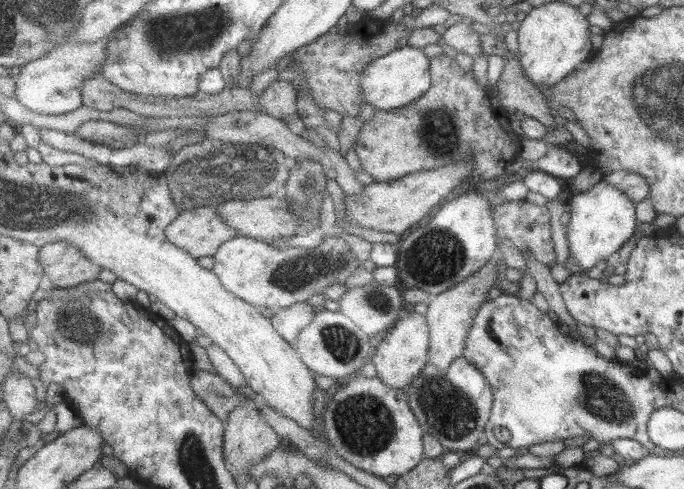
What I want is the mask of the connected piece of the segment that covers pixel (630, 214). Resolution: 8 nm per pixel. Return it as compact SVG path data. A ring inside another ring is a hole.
M601 180L585 192L576 192L567 202L567 211L570 218L565 227L565 238L569 243L570 256L583 269L590 269L600 260L605 261L607 256L618 250L634 234L638 223L635 219L635 203L620 188Z

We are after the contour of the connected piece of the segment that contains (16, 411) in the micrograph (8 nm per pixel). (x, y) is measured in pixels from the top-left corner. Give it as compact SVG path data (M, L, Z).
M21 374L10 376L4 382L2 398L17 420L22 420L27 414L33 414L37 406L33 380Z

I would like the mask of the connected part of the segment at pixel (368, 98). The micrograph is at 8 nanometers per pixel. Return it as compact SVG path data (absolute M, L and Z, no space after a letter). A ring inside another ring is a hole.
M407 45L369 63L361 79L361 90L365 94L365 102L375 106L377 111L393 111L405 107L420 99L430 87L429 57L423 53L422 48Z

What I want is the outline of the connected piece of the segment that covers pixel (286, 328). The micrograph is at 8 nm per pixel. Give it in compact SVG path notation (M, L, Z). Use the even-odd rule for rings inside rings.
M296 302L293 306L274 311L272 323L289 344L295 345L300 332L315 320L317 313L309 302Z

